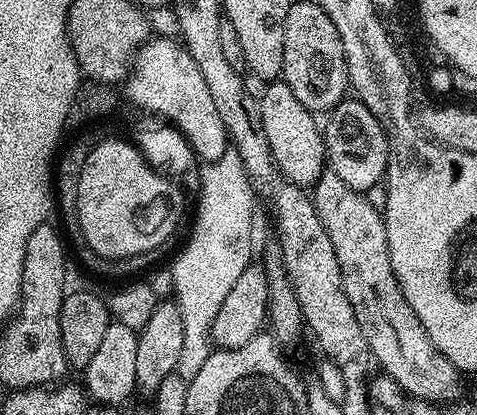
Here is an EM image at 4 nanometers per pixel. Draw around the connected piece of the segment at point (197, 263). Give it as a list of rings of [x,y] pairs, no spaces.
[[[229,149],[218,161],[207,164],[200,173],[200,204],[196,207],[196,224],[192,227],[192,236],[188,244],[180,251],[180,256],[170,263],[172,273],[172,289],[174,302],[182,313],[182,325],[185,328],[182,336],[182,353],[178,357],[175,372],[184,379],[190,380],[202,370],[206,357],[210,357],[214,347],[212,344],[212,326],[218,317],[218,309],[222,309],[222,301],[226,301],[226,293],[234,289],[234,281],[242,277],[242,273],[253,262],[252,259],[252,199],[254,192],[248,180],[246,169],[242,165],[242,157],[238,157],[235,149]]]

